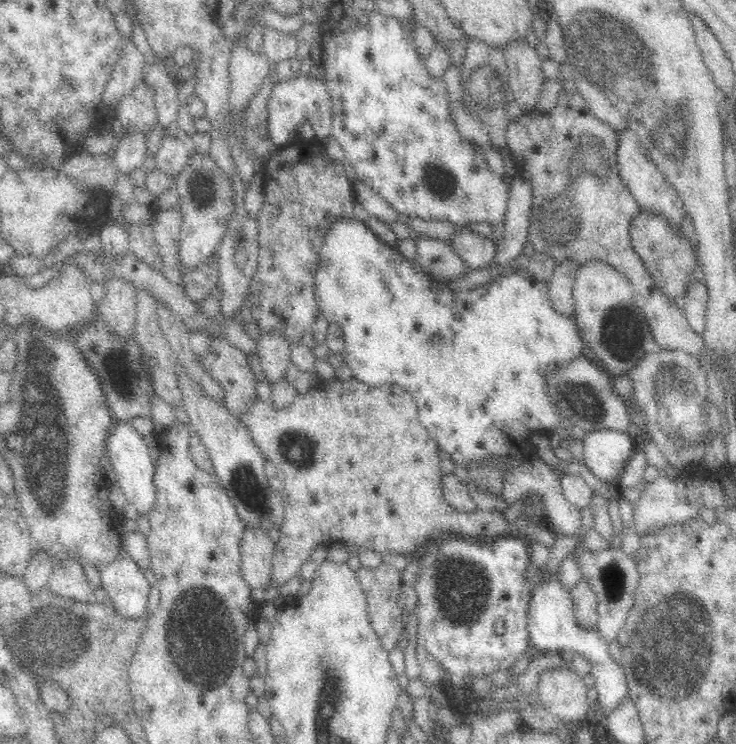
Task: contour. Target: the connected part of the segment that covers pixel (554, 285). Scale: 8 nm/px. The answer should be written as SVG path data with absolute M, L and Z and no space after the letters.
M556 261L552 276L546 282L549 301L559 314L573 315L573 284L579 267L574 261Z

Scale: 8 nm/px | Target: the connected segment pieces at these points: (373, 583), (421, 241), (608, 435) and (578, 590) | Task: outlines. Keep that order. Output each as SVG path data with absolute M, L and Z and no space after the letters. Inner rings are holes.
M383 562L375 567L360 566L355 571L358 585L360 585L360 589L362 589L366 599L366 613L368 613L370 625L374 633L378 635L380 646L388 654L401 642L406 631L407 620L405 613L398 607L398 598L401 595L400 585L402 582L399 572L392 565Z
M420 237L415 240L415 260L435 282L462 278L466 266L448 243Z
M602 428L587 433L582 464L594 484L617 482L635 450L633 437L620 430Z
M581 577L578 584L570 592L572 608L578 625L584 630L597 628L597 602L594 593L590 591L590 585Z

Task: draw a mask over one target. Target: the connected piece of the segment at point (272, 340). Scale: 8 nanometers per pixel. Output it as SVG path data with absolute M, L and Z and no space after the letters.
M261 336L256 344L265 381L271 387L276 386L284 380L288 365L293 362L291 348L280 336Z

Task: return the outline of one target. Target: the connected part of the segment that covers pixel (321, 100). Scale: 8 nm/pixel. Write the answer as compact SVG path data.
M313 73L306 76L297 74L287 80L279 80L269 96L264 119L267 122L268 138L276 150L289 145L291 135L306 121L314 126L320 141L328 140L331 135L332 115L330 115L330 95L326 91L326 83Z

